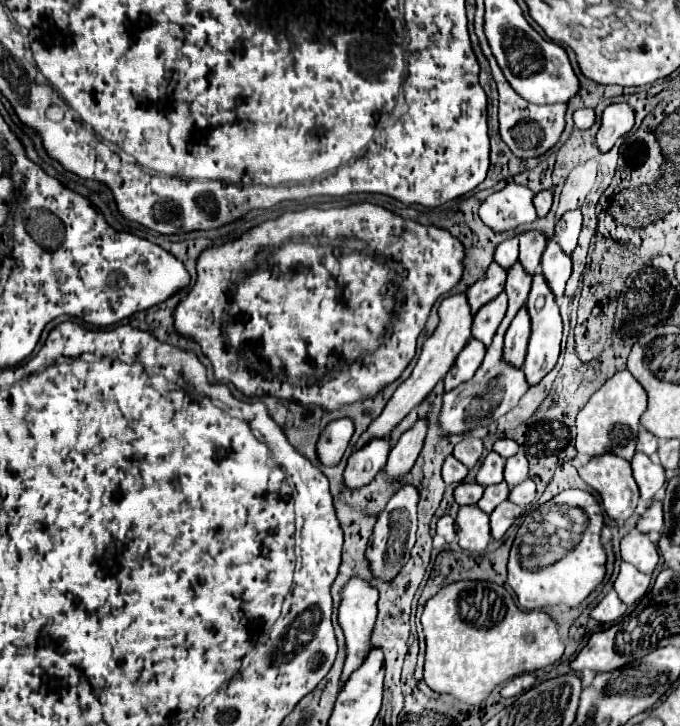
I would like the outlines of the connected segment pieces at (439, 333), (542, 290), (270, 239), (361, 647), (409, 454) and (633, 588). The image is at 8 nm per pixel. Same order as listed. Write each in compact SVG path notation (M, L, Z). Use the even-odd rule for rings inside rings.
M461 292L461 294L455 294L455 296L447 296L441 306L439 306L439 326L435 328L435 332L425 340L423 344L423 350L421 350L421 356L411 372L411 376L395 390L395 394L391 396L391 400L387 402L385 410L381 412L381 416L367 428L367 432L359 438L357 448L361 448L365 442L369 442L371 438L381 438L381 436L387 436L393 426L397 426L423 398L427 398L427 394L433 390L433 386L447 374L447 370L453 366L455 362L455 356L463 350L463 346L467 344L467 340L471 338L471 326L473 326L473 314L471 314L471 306L467 302L467 294Z
M537 272L533 276L531 292L529 292L529 298L527 298L527 310L529 310L529 316L531 316L531 338L529 338L529 350L527 350L527 358L525 358L525 364L523 364L523 372L525 372L529 384L537 384L557 364L559 346L561 346L561 332L563 332L559 306L555 304L555 296L551 294L551 288L547 286L547 280L541 272Z
M365 202L365 204L355 204L355 206L347 206L347 208L335 208L335 210L313 210L313 208L309 208L309 210L301 210L301 212L285 212L285 214L283 214L283 216L279 216L279 218L277 218L277 220L267 220L267 222L263 222L263 224L259 224L259 226L257 226L257 228L253 228L253 230L249 230L249 232L245 232L245 234L243 234L243 236L241 236L241 238L239 238L239 240L235 240L235 242L227 242L227 244L223 244L223 246L213 246L213 248L209 248L209 250L205 250L205 252L203 252L203 254L201 254L201 256L199 256L199 260L197 260L197 284L195 284L195 286L193 286L193 288L191 288L191 292L189 292L189 294L187 294L187 296L185 296L185 298L183 298L183 300L181 300L181 302L179 302L179 306L177 306L177 310L175 310L175 328L177 328L177 332L179 332L179 334L181 334L181 336L185 336L185 338L191 338L191 340L195 340L195 342L197 342L197 344L199 344L199 346L201 346L201 348L203 348L203 354L205 354L205 356L207 356L207 358L209 358L209 360L211 360L211 364L213 364L213 370L215 370L215 378L217 378L217 382L231 382L231 384L235 384L235 388L237 388L237 390L241 390L241 392L243 392L243 394L249 394L249 396L253 396L253 394L261 394L261 392L263 392L263 394L271 394L271 396L277 396L277 398L287 398L287 400L297 400L297 402L299 402L299 404L303 404L303 406L307 406L307 404L319 404L319 406L323 406L323 408L325 408L325 410L329 410L329 412L333 412L333 410L339 410L339 408L341 408L341 406L345 406L345 404L353 404L353 402L357 402L357 400L361 400L361 398L367 398L367 396L375 396L375 394L377 394L377 392L379 392L379 390L381 390L381 388L383 388L383 386L387 386L387 384L391 384L391 382L393 382L393 380L397 380L397 378L399 378L399 376L401 376L401 374L403 374L403 370L405 370L405 368L407 368L407 366L409 366L409 362L411 362L411 360L413 360L413 356L415 356L415 344L417 344L417 336L419 336L419 334L421 334L421 330L423 330L423 328L425 328L425 322L427 322L427 316L429 316L429 310L431 310L431 306L433 306L433 304L435 304L435 300L437 300L437 298L439 298L439 296L441 296L441 294L445 294L445 292L449 292L449 290L451 290L451 288L453 288L453 286L455 286L455 284L457 284L457 282L459 282L459 280L461 280L461 274L463 274L463 264L461 264L461 260L463 260L463 246L461 246L461 242L457 242L457 238L453 238L453 236L451 236L451 234L449 234L449 232L447 232L447 230L441 230L441 228L435 228L435 226L421 226L421 224L417 224L417 222L405 222L405 220L401 220L401 218L395 218L395 216L393 216L393 214L391 214L391 212L389 212L389 210L385 210L385 208L381 208L381 206L375 206L375 204L369 204L369 202ZM319 236L325 236L325 238L327 238L327 240L329 240L329 242L331 242L331 244L335 244L335 242L343 242L343 240L351 240L351 238L357 238L357 240L361 240L361 242L363 242L363 244L365 244L365 246L367 246L367 248L365 248L365 252L363 252L363 250L353 250L353 248L349 248L349 246L347 246L347 244L343 244L343 252L341 252L341 254L339 254L339 256L335 256L335 254L333 254L333 250L331 250L331 246L325 246L325 240L323 240L323 246L313 246L313 244L319 244ZM267 256L269 256L269 262L271 262L271 266L269 266L269 268L265 268L265 266L263 266L263 264L267 264ZM225 312L227 312L227 314L229 314L229 316L231 316L231 318L233 318L233 322L229 322L229 324L227 324L227 326L225 326L225 328L223 328L223 316L225 316ZM381 344L383 344L383 346L387 346L387 354L383 354L383 362L371 362L371 364L353 364L353 362L355 362L355 360L359 360L359 358L361 358L361 356L365 356L365 354L367 354L367 352L373 352L373 350L375 350L375 348L379 348L379 346L381 346Z
M353 576L341 590L339 624L341 624L341 628L345 632L345 638L347 638L347 660L345 660L343 676L341 676L343 682L355 668L361 666L361 662L365 660L365 656L371 650L369 636L371 636L371 630L373 630L373 624L375 624L375 618L377 618L377 600L379 600L379 590L369 580L363 580L359 576Z
M419 418L393 446L387 466L385 466L385 472L389 478L395 478L395 476L411 470L411 466L415 464L415 460L423 448L423 442L427 436L427 426L429 426L427 418Z
M623 562L615 580L615 592L625 604L633 604L647 592L649 580L651 580L649 574L643 574L635 566Z

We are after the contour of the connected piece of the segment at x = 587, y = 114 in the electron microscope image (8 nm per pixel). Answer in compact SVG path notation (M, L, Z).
M591 108L575 110L575 112L573 112L573 122L575 122L575 128L587 130L587 128L591 128L593 122L595 122L595 112L593 112Z

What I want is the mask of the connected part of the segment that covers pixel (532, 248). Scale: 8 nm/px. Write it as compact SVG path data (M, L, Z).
M527 230L519 234L519 262L531 276L539 270L545 244L547 244L547 238L539 230Z

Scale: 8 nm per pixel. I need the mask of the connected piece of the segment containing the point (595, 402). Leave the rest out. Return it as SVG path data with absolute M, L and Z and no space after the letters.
M629 370L617 372L611 380L607 380L583 406L577 416L577 442L575 448L579 454L599 456L605 452L613 452L625 460L631 460L635 452L635 440L639 430L639 418L647 408L647 394L643 386L631 376Z

